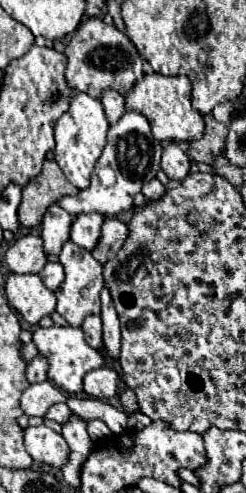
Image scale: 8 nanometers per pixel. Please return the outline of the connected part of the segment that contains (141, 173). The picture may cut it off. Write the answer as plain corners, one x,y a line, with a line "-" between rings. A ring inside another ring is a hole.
127,110
123,114
123,118
109,128
107,144
91,174
91,184
85,190
81,190
77,196
63,196
57,204
73,216
77,216
81,212
85,212
85,214
99,212
103,216
117,216
123,210
131,210
133,196
141,190
141,186
145,182
149,182
157,176
161,154
163,154
163,146
159,140
153,138
147,118
143,114
-
121,164
123,164
123,170
121,170
-
112,172
113,175
110,175

